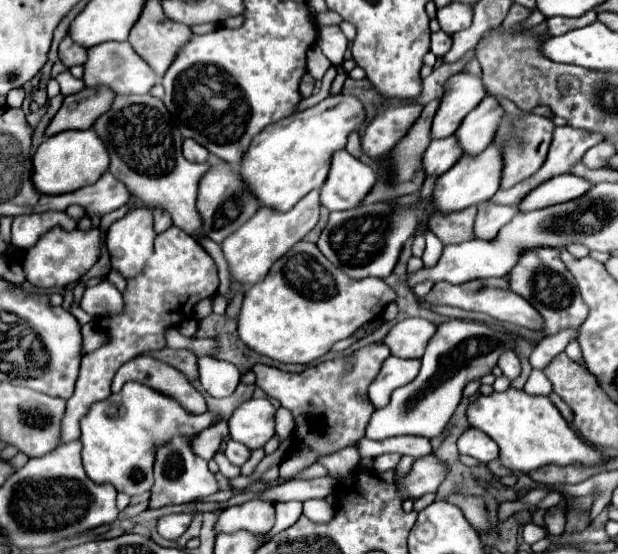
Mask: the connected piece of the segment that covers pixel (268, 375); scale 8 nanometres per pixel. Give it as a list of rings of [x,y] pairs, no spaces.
[[[372,343],[352,353],[354,369],[344,371],[346,359],[334,359],[326,363],[318,363],[314,367],[304,369],[302,373],[286,373],[276,367],[268,365],[254,365],[252,371],[256,375],[256,385],[268,395],[282,403],[282,407],[290,409],[296,419],[294,429],[294,449],[286,459],[280,463],[280,477],[290,479],[296,477],[300,471],[310,467],[316,457],[334,453],[338,449],[344,449],[356,441],[362,439],[366,433],[366,425],[370,421],[370,415],[374,413],[374,405],[370,401],[364,401],[356,397],[356,393],[366,393],[368,385],[380,371],[382,361],[390,355],[390,349],[384,343]]]

